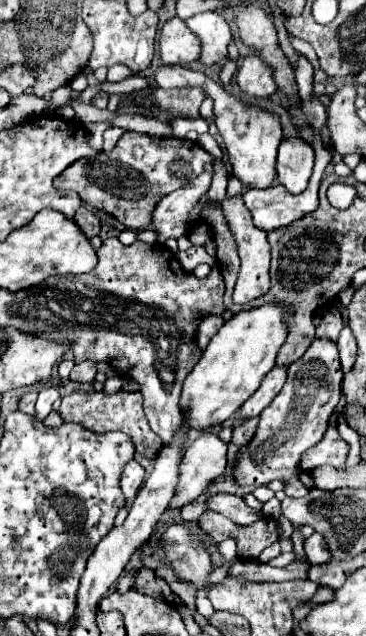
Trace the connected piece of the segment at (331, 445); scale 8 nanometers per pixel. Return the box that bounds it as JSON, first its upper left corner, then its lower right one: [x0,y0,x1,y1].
[301,428,349,470]

